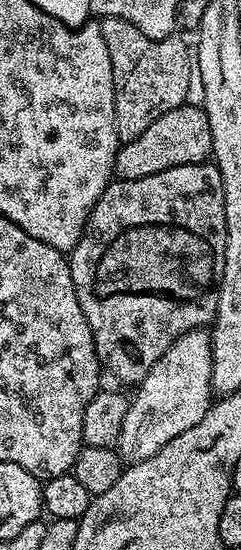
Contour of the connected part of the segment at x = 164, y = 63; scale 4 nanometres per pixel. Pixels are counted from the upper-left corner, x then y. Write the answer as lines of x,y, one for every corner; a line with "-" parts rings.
106,16
99,23
109,49
109,61
113,65
115,86
115,128
120,144
133,141
165,113
184,106
185,89
189,89
189,69
193,55
182,43
182,38
150,39
129,21

